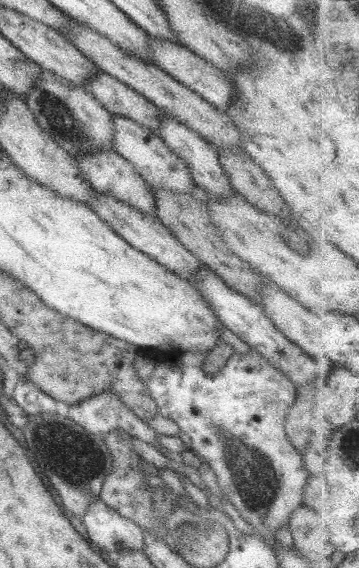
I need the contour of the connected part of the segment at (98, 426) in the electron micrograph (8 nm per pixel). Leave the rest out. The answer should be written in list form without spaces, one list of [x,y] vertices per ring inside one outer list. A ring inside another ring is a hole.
[[[98,394],[81,403],[70,406],[68,416],[79,423],[90,433],[105,435],[113,429],[122,428],[130,432],[134,438],[161,447],[161,436],[148,422],[134,416],[134,412],[126,408],[116,395]]]

